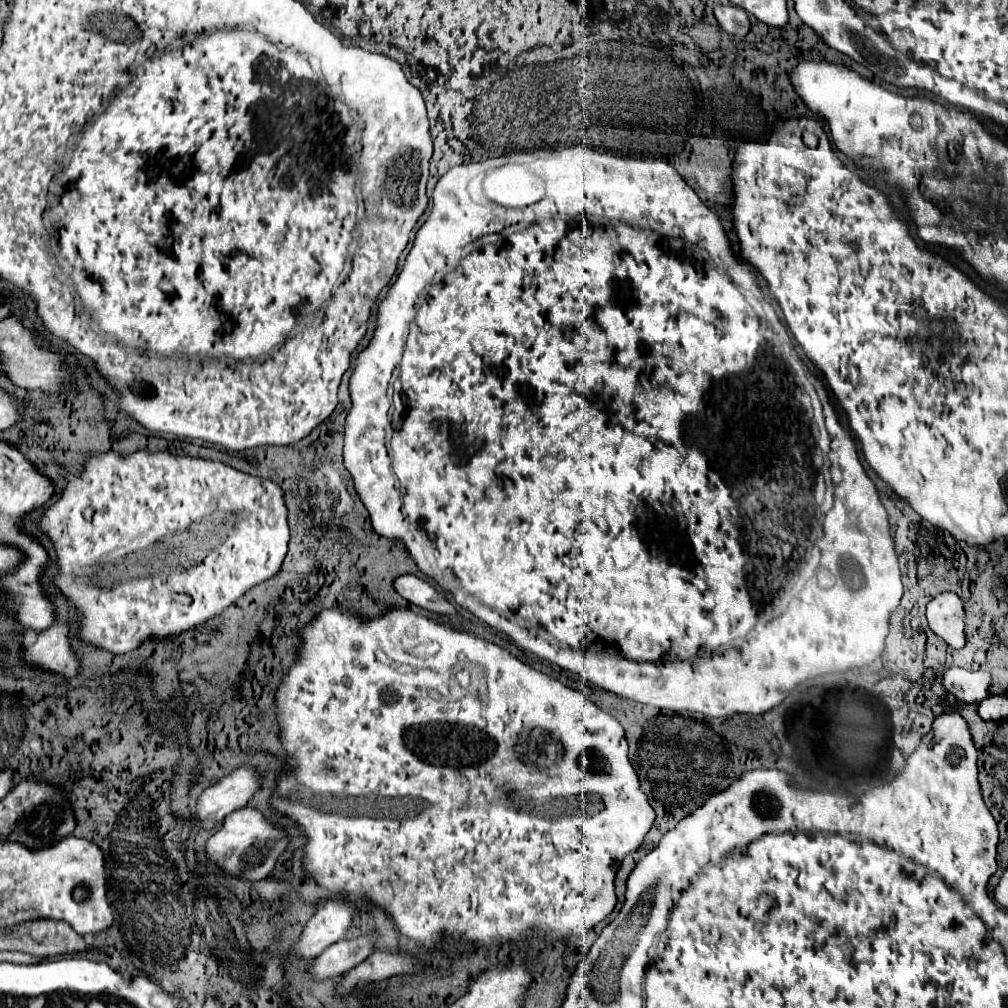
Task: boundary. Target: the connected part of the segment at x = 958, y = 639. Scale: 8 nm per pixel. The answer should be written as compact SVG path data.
M940 593L928 603L926 609L930 629L942 637L950 649L962 649L964 635L964 603L956 593Z

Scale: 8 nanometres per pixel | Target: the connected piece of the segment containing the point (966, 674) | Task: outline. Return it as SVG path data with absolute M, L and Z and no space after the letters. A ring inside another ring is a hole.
M952 667L944 673L942 685L956 701L976 703L976 701L982 701L984 697L988 697L990 673Z

